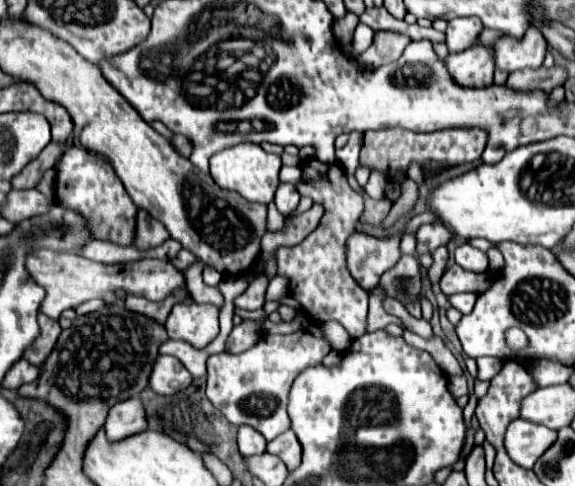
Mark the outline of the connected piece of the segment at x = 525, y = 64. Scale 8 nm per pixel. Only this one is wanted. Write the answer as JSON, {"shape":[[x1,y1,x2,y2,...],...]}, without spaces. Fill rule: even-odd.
{"shape":[[531,24,523,40,515,40,513,36,503,36,493,44,493,48,495,48,497,68,505,72,515,72,523,68,539,68,545,60,547,40]]}

